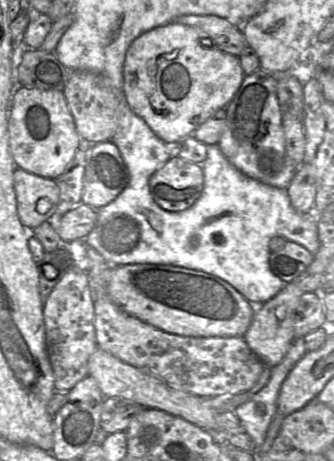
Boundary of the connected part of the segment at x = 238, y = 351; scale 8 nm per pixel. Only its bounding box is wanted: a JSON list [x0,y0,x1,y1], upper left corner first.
[86,243,264,398]

